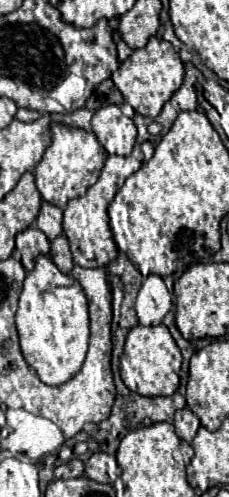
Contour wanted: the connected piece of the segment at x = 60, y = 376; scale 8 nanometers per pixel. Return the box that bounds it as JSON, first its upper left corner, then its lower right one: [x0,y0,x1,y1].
[16,254,90,386]

